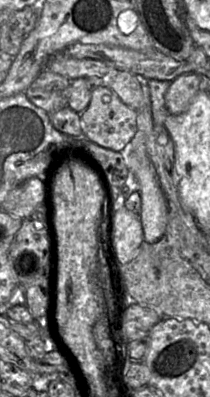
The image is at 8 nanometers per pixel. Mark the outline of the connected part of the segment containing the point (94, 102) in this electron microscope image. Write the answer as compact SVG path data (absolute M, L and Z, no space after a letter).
M100 86L91 90L88 107L80 113L83 136L90 142L115 152L122 150L133 139L137 130L137 112L125 105L109 87Z

